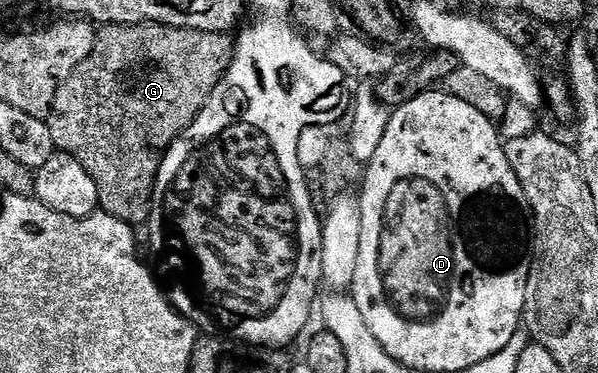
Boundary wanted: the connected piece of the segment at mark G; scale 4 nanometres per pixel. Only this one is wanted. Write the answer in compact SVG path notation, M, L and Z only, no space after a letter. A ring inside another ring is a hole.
M104 25L98 30L89 59L82 61L71 73L71 78L63 82L63 86L57 91L57 99L53 99L51 116L46 118L46 123L53 135L56 150L73 155L73 159L77 159L77 163L81 163L81 167L85 167L85 171L93 175L99 188L99 209L102 212L121 219L132 227L146 226L150 222L151 192L155 190L155 180L159 174L159 164L163 162L163 155L168 147L195 122L199 114L195 103L195 81L220 81L231 65L232 52L233 41L226 33L206 33L168 25Z

